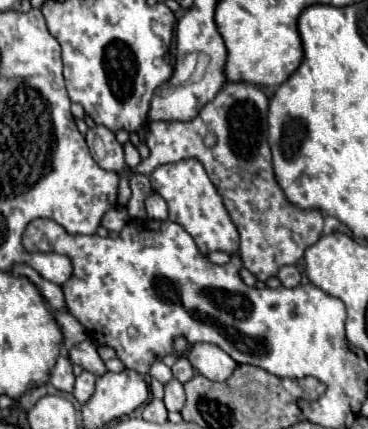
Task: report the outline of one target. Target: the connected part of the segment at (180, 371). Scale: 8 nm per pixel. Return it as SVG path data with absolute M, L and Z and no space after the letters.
M177 358L177 362L173 364L173 376L181 382L181 384L185 384L185 382L189 382L191 378L193 378L193 366L189 364L189 360L187 358Z

